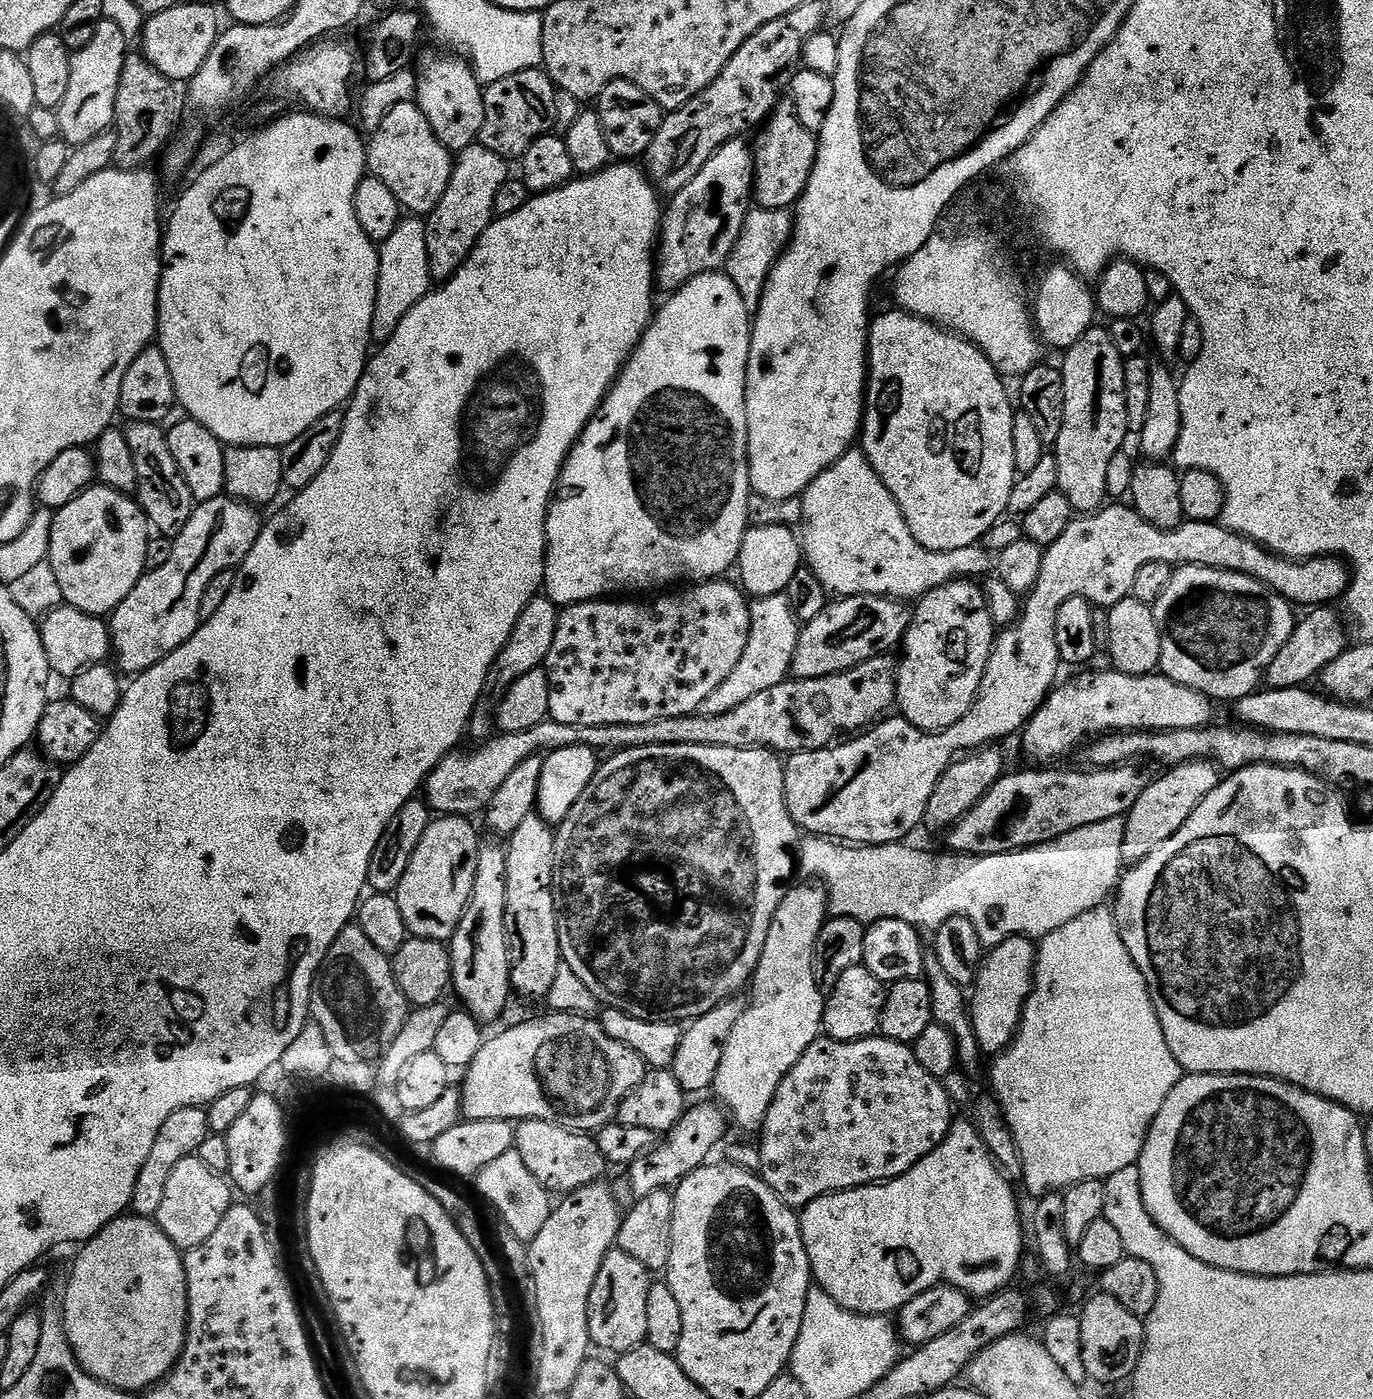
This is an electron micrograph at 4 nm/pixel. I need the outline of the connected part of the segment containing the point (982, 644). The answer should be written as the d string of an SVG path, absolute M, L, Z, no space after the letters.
M971 579L951 580L920 597L902 641L904 653L898 656L895 707L899 715L923 732L954 726L978 694L997 635L985 591Z

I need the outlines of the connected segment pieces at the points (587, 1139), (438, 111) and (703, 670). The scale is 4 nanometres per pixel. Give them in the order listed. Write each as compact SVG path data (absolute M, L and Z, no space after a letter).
M522 1120L515 1125L514 1150L522 1154L522 1162L526 1162L526 1170L542 1182L549 1193L567 1194L587 1184L597 1183L606 1169L606 1161L602 1150L598 1150L598 1142L583 1132L572 1132L569 1128L558 1126L545 1120Z
M456 54L444 55L448 56L436 56L418 68L415 103L420 105L422 114L426 114L442 146L459 154L463 148L479 141L482 122L486 118L484 88L467 59Z
M728 578L702 580L691 586L684 586L681 592L672 592L669 596L657 595L653 604L647 604L644 598L601 598L587 600L581 604L569 604L558 618L558 630L554 630L554 643L550 646L550 654L546 658L544 668L550 678L550 710L548 715L554 722L562 722L566 726L610 726L611 724L645 724L658 718L678 718L699 713L702 702L730 678L730 674L742 662L742 654L746 654L746 642L750 642L750 626L752 625L752 606L749 597L739 583L731 584Z

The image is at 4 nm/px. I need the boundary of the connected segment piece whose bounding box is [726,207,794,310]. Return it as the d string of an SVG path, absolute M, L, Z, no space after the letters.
M757 207L754 214L746 218L742 234L738 234L738 242L728 259L726 275L738 286L738 294L742 294L742 302L748 309L755 310L760 305L770 270L792 240L793 223L793 213L786 208Z

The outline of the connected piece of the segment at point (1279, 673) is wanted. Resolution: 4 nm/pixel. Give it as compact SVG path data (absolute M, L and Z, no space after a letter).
M1316 606L1311 609L1308 617L1301 619L1290 634L1286 646L1278 650L1278 658L1270 662L1266 673L1266 684L1271 688L1301 687L1307 685L1307 680L1315 681L1326 665L1334 662L1342 653L1348 651L1348 628L1345 617L1335 612L1332 606Z

